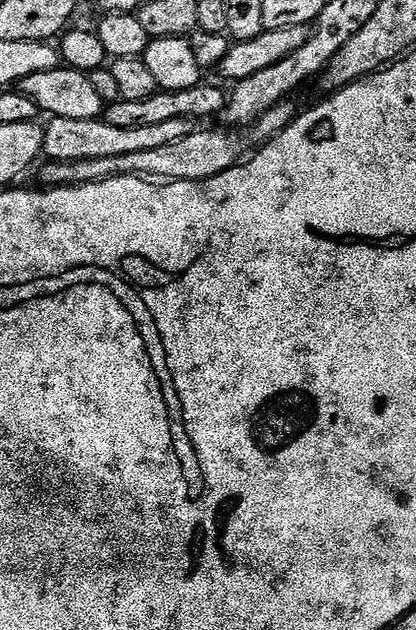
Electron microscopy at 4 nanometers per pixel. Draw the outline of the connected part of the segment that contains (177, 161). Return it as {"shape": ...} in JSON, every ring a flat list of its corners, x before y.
{"shape":[[193,131,190,135,188,135,185,139,181,139,177,143,171,143,169,147,159,147,154,151,137,151,133,155,121,155,120,157,114,157,113,159,97,159,96,161,77,161,77,162,69,162,69,161,52,161,50,163,44,164,43,169,43,185,47,187,58,187,61,185,89,185,94,181,101,181,109,177,133,177,140,176,144,179,158,179,163,183,170,183,173,181,204,181,205,179,213,179,217,175,221,175,225,171,229,171,234,165,240,164,241,158,239,157,243,153,243,141,238,137,238,132,235,131,227,131,231,133,199,133,199,131]]}

